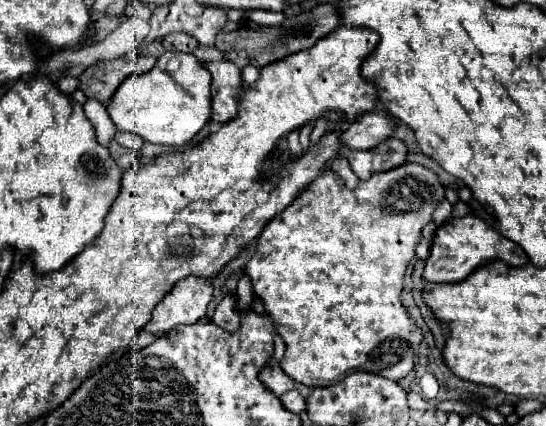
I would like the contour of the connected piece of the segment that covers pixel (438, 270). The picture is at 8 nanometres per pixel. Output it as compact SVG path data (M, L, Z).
M471 214L465 218L449 218L435 230L431 254L427 258L425 272L423 272L423 280L427 284L457 284L465 280L479 266L493 260L501 260L515 268L529 264L529 258L523 252L523 248L515 244L513 240L501 236L493 228L489 228L481 216Z

